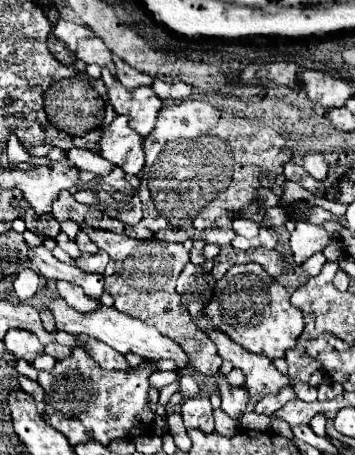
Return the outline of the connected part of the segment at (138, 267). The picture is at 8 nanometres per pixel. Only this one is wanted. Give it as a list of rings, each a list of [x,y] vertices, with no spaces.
[[[82,226],[81,229],[89,235],[99,249],[103,249],[113,261],[115,261],[115,273],[111,277],[105,277],[105,291],[115,299],[115,309],[121,313],[127,313],[135,319],[145,321],[147,325],[155,327],[161,335],[167,335],[179,347],[185,351],[189,357],[189,367],[195,369],[197,373],[215,377],[219,395],[221,395],[221,407],[227,409],[225,413],[231,419],[239,419],[247,405],[247,391],[243,387],[233,387],[227,383],[223,375],[219,375],[219,367],[223,359],[217,353],[217,347],[213,341],[207,339],[203,331],[199,331],[189,315],[185,311],[179,295],[175,293],[175,281],[183,267],[189,263],[189,253],[183,247],[183,243],[165,243],[165,241],[137,241],[131,237],[123,237],[111,231],[93,229],[89,226]]]

